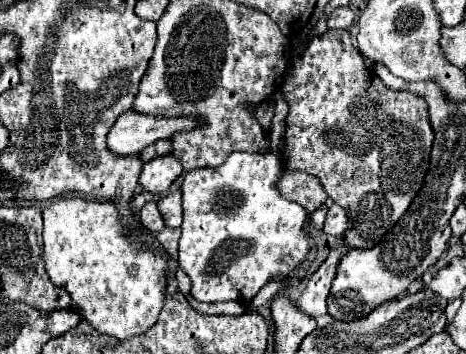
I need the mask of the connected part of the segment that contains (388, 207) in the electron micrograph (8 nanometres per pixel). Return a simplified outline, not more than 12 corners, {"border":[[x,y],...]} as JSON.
{"border":[[349,30],[287,68],[285,172],[349,208],[295,302],[327,316],[339,258],[423,186],[423,98],[365,68]]}

